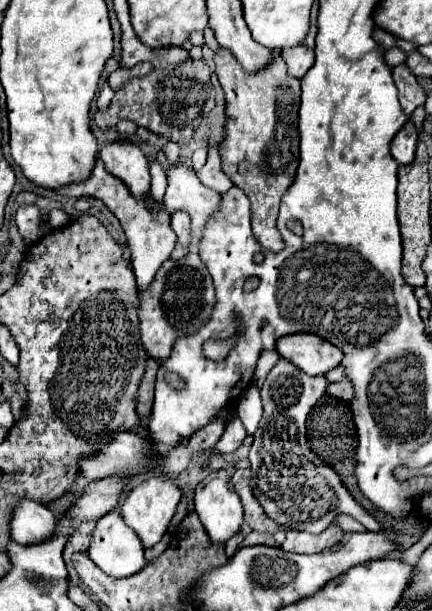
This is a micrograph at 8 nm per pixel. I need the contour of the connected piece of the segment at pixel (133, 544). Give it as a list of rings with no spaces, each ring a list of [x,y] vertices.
[[[108,512],[98,520],[88,550],[90,560],[112,578],[128,578],[146,564],[144,546],[118,512]]]

